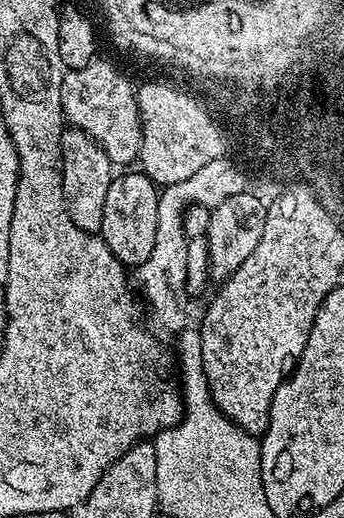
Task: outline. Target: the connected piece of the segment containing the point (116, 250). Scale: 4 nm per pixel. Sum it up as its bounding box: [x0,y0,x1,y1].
[100,172,159,268]

